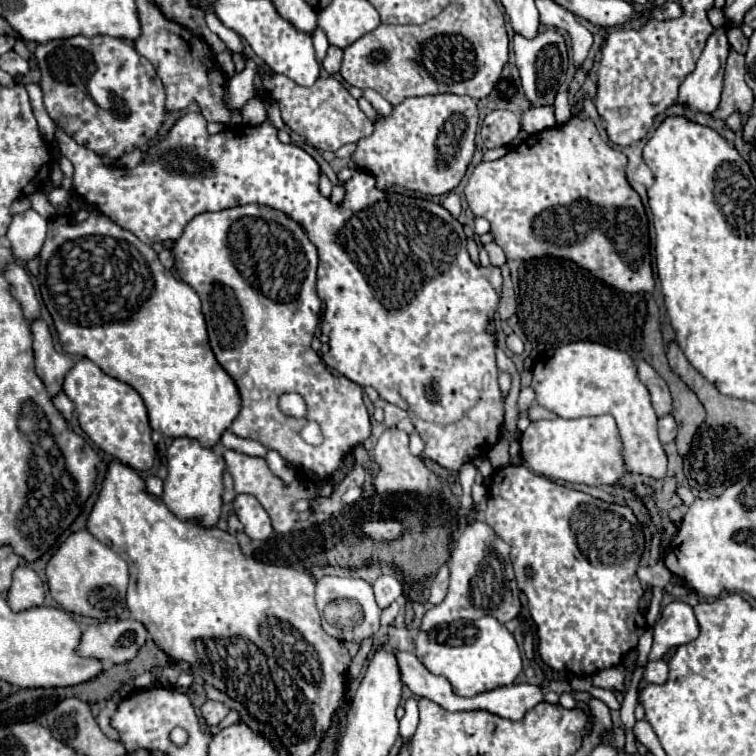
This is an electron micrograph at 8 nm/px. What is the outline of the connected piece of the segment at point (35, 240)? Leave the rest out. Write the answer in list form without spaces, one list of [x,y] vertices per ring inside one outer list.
[[[28,209],[20,215],[12,217],[6,237],[10,239],[12,255],[18,261],[28,263],[30,259],[38,257],[44,239],[46,239],[46,219],[40,217],[34,209]]]

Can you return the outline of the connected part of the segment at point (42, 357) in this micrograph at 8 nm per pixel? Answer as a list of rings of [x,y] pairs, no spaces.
[[[38,319],[32,325],[34,335],[34,357],[36,357],[36,373],[42,379],[46,391],[50,397],[56,397],[62,391],[64,375],[72,367],[72,359],[56,353],[52,345],[52,337],[48,331],[48,325]]]

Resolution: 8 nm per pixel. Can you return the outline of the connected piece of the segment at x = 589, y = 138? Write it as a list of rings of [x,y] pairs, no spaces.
[[[570,119],[558,127],[530,135],[516,149],[510,149],[502,159],[478,163],[466,185],[466,201],[476,217],[490,221],[496,243],[508,259],[532,257],[562,257],[578,263],[612,287],[626,293],[654,289],[648,219],[638,193],[626,181],[626,155],[610,147],[598,133],[594,121]]]

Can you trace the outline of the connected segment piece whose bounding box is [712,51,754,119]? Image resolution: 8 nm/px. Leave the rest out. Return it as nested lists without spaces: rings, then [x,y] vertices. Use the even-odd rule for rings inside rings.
[[[730,51],[730,57],[728,57],[728,97],[722,97],[720,109],[716,113],[712,113],[714,117],[726,119],[736,109],[740,113],[748,113],[750,111],[752,101],[754,101],[754,93],[746,85],[744,73],[746,73],[744,57],[738,55],[736,51]]]

